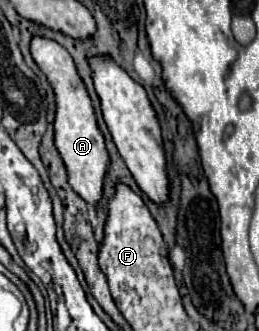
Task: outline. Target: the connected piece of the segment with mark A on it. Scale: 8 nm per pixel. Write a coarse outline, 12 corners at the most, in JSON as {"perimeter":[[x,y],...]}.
{"perimeter":[[32,38],[56,92],[54,140],[70,186],[102,200],[110,154],[72,56]]}

